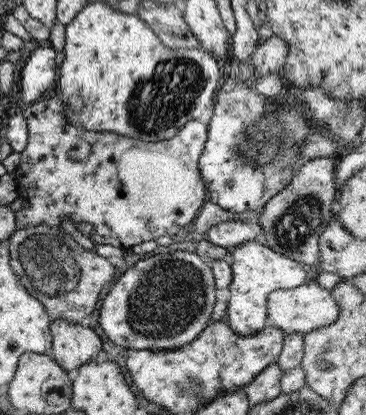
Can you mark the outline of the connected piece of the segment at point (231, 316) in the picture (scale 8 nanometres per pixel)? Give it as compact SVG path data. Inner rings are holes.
M262 240L246 241L234 248L232 253L230 298L224 320L228 326L241 335L251 335L268 326L266 298L274 290L290 290L304 282L306 272L303 264L273 251L262 244Z

